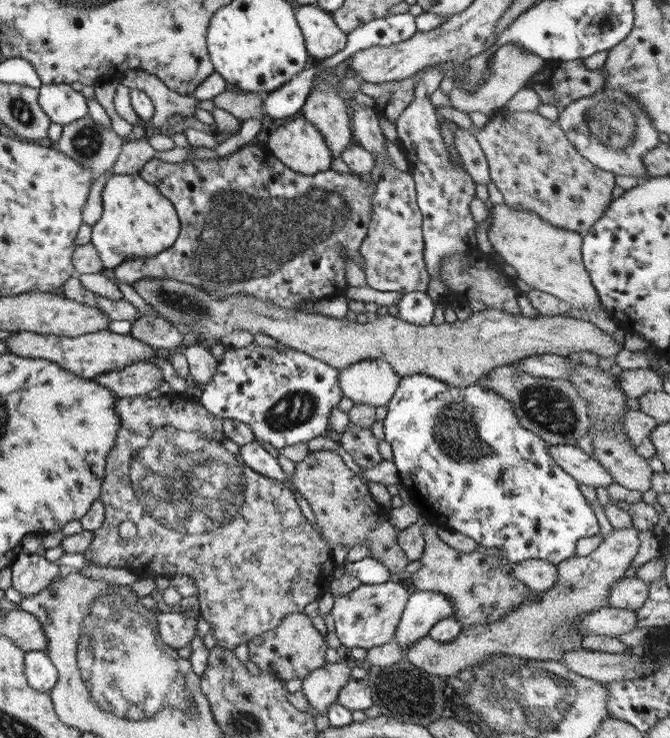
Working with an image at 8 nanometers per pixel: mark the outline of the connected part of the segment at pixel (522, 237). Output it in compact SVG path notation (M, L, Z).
M504 203L493 205L488 239L496 257L502 256L504 262L516 270L516 278L526 282L532 289L548 293L573 309L584 310L586 319L590 311L606 311L585 269L581 251L582 234L560 229L532 211L514 210Z

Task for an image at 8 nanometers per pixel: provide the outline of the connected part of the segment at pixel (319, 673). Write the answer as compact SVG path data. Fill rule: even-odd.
M340 660L334 664L325 663L322 668L306 676L300 691L310 704L308 714L314 720L317 716L327 714L328 706L337 702L340 689L351 680L350 662L346 660Z

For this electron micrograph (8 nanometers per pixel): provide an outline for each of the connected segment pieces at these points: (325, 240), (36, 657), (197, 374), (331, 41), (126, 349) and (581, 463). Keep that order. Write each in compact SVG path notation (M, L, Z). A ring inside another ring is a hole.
M260 142L242 145L236 152L216 160L186 160L180 163L172 163L165 159L165 156L156 156L151 161L147 161L139 171L139 176L146 182L156 186L156 189L168 198L177 210L178 219L180 219L181 230L178 238L172 246L151 257L138 257L132 260L124 261L115 268L115 275L119 282L134 286L140 279L146 277L156 277L159 279L179 280L182 284L192 284L192 286L203 287L204 291L214 294L216 298L224 298L228 294L246 294L250 298L258 298L270 304L286 307L289 309L297 308L302 302L320 299L332 298L345 294L349 285L347 284L347 264L345 256L353 260L364 270L365 258L359 253L360 245L366 237L366 230L370 223L373 204L372 195L376 189L376 182L370 180L368 174L347 175L339 174L334 170L318 172L312 175L305 175L290 170L286 164L280 162L276 155L271 153L267 146Z
M28 651L24 656L27 683L42 694L49 694L59 675L52 660L44 651Z
M206 344L188 346L183 352L189 364L189 383L198 384L203 389L215 375L218 361L207 348Z
M302 5L295 13L313 60L325 59L344 50L347 34L334 22L331 13L314 5Z
M110 330L86 333L77 337L20 331L6 338L5 345L8 352L18 354L22 358L43 358L55 362L72 374L88 379L94 379L111 370L121 369L138 361L148 361L149 358L163 354L131 334L117 334Z
M548 445L548 452L553 461L579 483L595 489L607 488L615 482L608 470L598 462L598 459L584 453L575 445Z

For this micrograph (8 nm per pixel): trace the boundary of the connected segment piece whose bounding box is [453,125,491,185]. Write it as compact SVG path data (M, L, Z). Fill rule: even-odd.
M456 125L453 130L453 145L462 160L463 168L470 174L472 180L476 184L488 185L491 182L489 165L477 138Z

